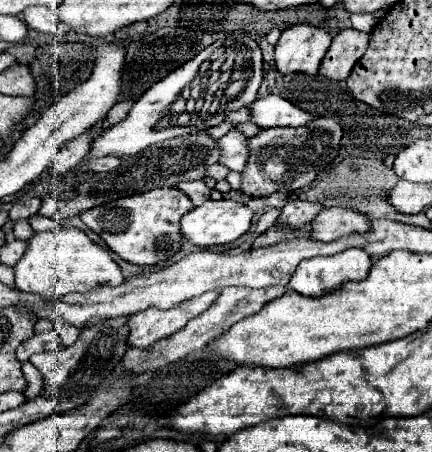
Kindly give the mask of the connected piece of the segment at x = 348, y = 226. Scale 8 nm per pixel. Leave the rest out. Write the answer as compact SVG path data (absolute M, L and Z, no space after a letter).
M322 208L320 214L310 224L312 236L308 238L320 242L332 242L338 240L340 236L368 230L368 218L348 208Z

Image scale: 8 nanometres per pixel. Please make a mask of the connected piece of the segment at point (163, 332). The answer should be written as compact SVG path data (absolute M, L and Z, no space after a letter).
M206 292L202 296L196 296L192 300L184 300L184 304L178 304L176 308L160 310L160 308L148 308L144 312L138 312L128 318L128 346L130 348L148 348L156 340L162 340L166 336L172 336L180 328L188 324L188 320L196 318L198 314L206 312L218 292Z

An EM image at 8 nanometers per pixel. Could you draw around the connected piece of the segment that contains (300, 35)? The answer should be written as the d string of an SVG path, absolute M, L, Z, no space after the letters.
M296 24L282 32L274 48L274 64L280 74L310 74L318 72L318 66L328 52L332 36L322 28L310 24Z

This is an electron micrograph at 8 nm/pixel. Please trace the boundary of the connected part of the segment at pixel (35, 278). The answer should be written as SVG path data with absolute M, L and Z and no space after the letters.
M76 228L38 232L32 236L32 240L28 240L28 244L30 248L14 266L16 286L22 292L40 296L44 302L56 304L56 300L62 300L62 296L70 292L90 292L102 284L118 286L124 282L124 276L110 254Z

